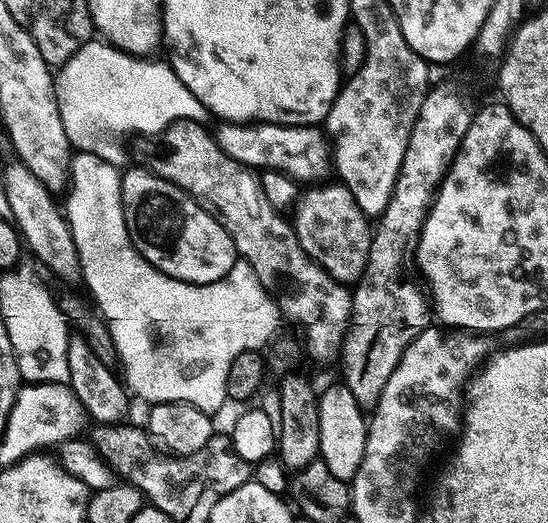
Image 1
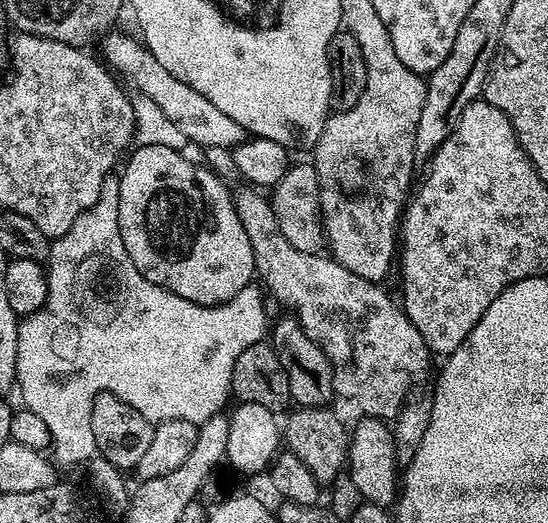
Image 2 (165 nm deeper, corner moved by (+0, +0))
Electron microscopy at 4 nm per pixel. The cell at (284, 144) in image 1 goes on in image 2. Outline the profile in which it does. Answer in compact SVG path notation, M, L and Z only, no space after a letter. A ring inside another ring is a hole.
M109 31L103 37L102 60L125 85L133 84L141 97L154 102L193 145L201 144L200 148L204 150L212 147L231 150L241 144L246 133L242 126L238 126L238 122L234 122L234 118L222 114L222 110L218 110L218 106L214 106L210 98L198 94L198 90L174 78L174 74L170 74L170 70L166 70L166 66L162 66L162 62L158 62L158 58L154 58L154 54L150 54L150 50L135 35L127 36L124 32L116 31Z

